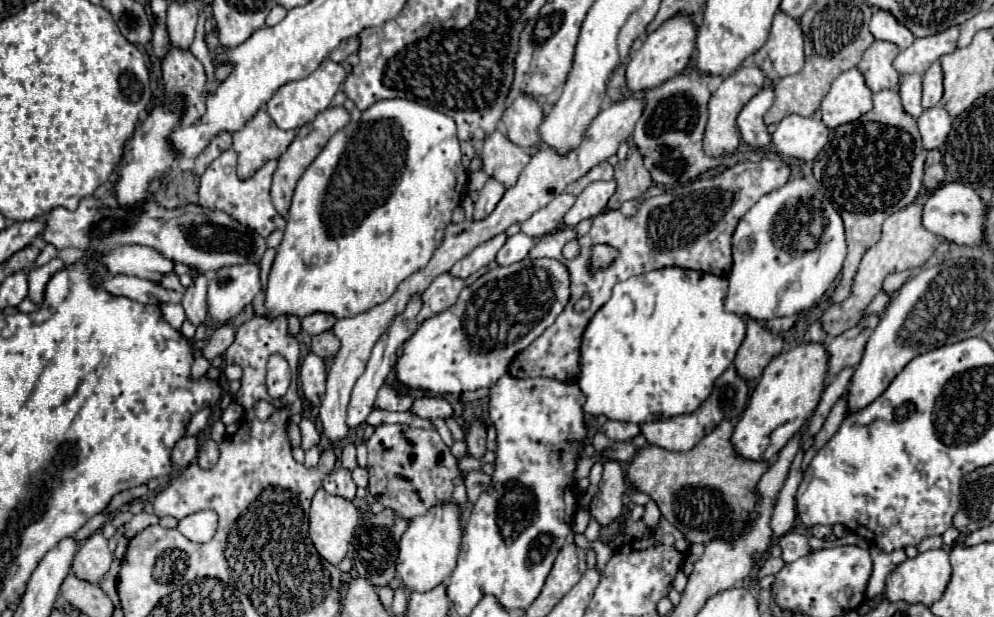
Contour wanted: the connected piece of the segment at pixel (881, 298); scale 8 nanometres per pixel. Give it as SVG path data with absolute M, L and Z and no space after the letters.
M879 292L879 294L873 298L873 302L869 304L867 312L883 314L883 312L885 312L885 308L887 308L887 304L889 304L889 300L891 300L891 294L887 294L887 292Z

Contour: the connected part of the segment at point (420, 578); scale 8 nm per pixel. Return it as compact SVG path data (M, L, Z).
M453 502L445 504L445 508L433 508L425 516L417 516L417 520L409 522L407 532L399 542L397 556L397 578L401 578L403 586L413 592L429 592L439 586L447 576L451 576L461 544L461 514Z

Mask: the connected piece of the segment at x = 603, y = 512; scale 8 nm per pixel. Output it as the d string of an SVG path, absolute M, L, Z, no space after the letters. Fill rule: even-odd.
M607 460L603 464L603 478L599 482L599 492L593 496L589 512L601 524L613 522L623 512L621 496L625 494L625 476L615 460Z

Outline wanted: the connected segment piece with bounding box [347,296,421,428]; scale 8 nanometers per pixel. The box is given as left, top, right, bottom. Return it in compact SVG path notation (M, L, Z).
M413 296L413 300L409 302L409 308L407 308L401 316L397 316L397 320L393 320L393 328L389 328L389 332L385 332L385 336L375 344L375 348L373 348L373 352L371 352L371 358L369 358L369 362L367 362L367 368L365 368L365 372L359 376L359 380L355 382L355 388L353 388L353 394L351 394L351 402L349 402L349 408L347 408L347 424L349 424L349 428L357 428L357 426L363 424L363 422L367 420L367 416L371 414L375 396L377 396L379 388L383 386L387 374L391 372L393 360L395 360L397 352L401 350L403 342L405 342L405 340L417 330L417 326L419 326L417 320L415 320L419 308L421 308L421 298L419 298L419 296Z

